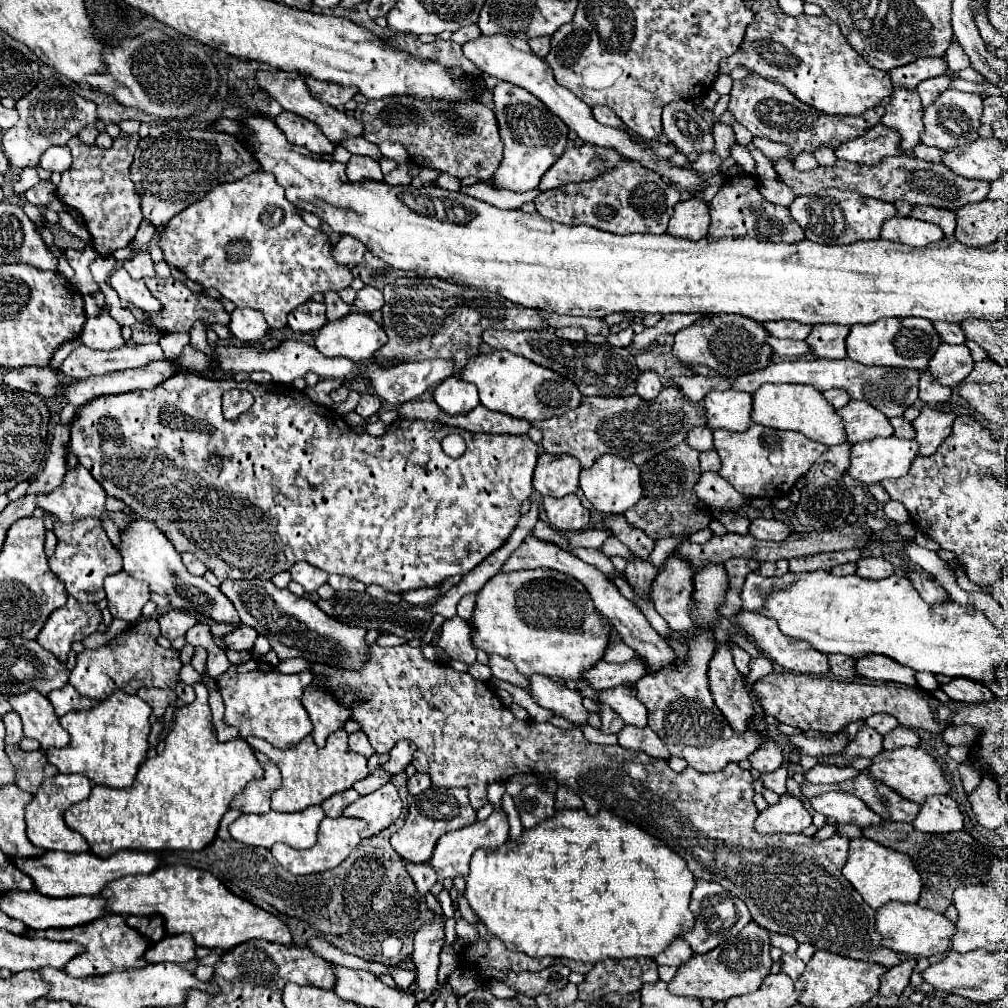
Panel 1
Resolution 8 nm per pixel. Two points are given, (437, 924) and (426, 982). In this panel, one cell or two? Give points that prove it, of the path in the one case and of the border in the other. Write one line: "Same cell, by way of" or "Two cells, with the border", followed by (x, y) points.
Same cell, by way of (422, 947), (427, 961)

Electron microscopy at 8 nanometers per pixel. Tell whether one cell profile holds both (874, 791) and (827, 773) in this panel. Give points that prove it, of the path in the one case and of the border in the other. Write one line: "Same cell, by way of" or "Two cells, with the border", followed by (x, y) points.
Two cells, with the border (807, 782), (812, 784), (844, 783), (845, 781), (850, 781), (855, 779), (855, 777), (858, 777), (860, 772)

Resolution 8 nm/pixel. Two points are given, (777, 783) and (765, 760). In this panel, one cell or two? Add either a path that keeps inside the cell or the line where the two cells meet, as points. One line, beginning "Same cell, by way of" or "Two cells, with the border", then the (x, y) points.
Two cells, with the border (752, 768), (757, 769), (757, 771), (766, 773), (774, 771), (775, 769), (778, 769), (780, 766), (784, 764)

